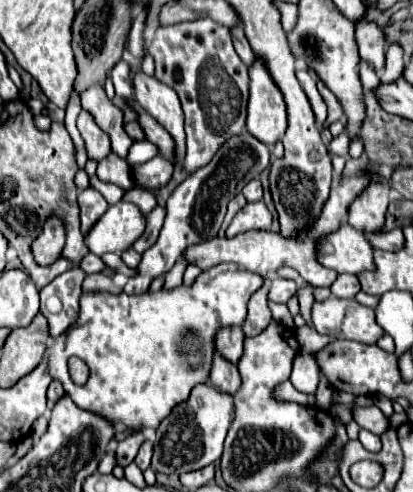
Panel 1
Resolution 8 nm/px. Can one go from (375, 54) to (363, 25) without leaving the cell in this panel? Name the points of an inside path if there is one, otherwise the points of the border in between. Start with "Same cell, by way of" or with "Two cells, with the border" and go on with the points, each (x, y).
Same cell, by way of (376, 49)

